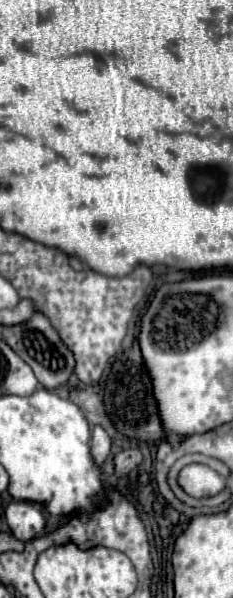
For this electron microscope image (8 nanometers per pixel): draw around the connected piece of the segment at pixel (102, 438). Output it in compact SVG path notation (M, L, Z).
M95 427L93 441L91 441L91 457L101 467L109 455L111 455L111 439L101 427Z

